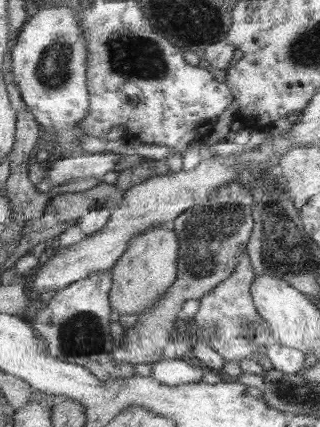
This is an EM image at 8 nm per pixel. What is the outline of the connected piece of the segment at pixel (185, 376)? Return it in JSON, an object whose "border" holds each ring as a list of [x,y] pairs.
{"border":[[[160,360],[153,364],[153,379],[169,386],[200,383],[209,371],[203,364],[190,365],[183,360]]]}

